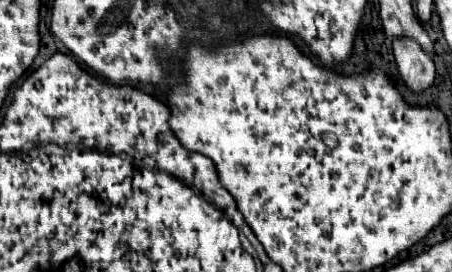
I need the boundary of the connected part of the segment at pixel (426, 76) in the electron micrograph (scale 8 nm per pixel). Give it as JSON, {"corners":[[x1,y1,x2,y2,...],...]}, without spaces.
{"corners":[[395,40,393,56,397,62,397,70,401,80,411,92,423,92,431,88,435,80,435,66,431,58,419,48,413,40]]}

